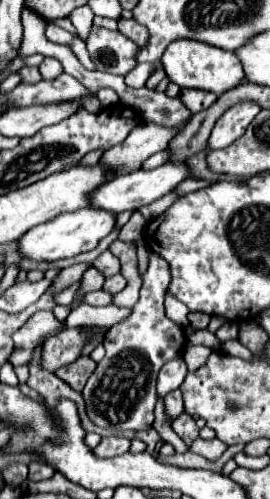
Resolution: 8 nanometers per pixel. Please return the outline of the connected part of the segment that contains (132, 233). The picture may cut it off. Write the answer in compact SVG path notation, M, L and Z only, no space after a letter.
M134 211L130 221L120 231L120 241L140 241L144 237L144 225L146 225L146 219L142 217L142 213Z

